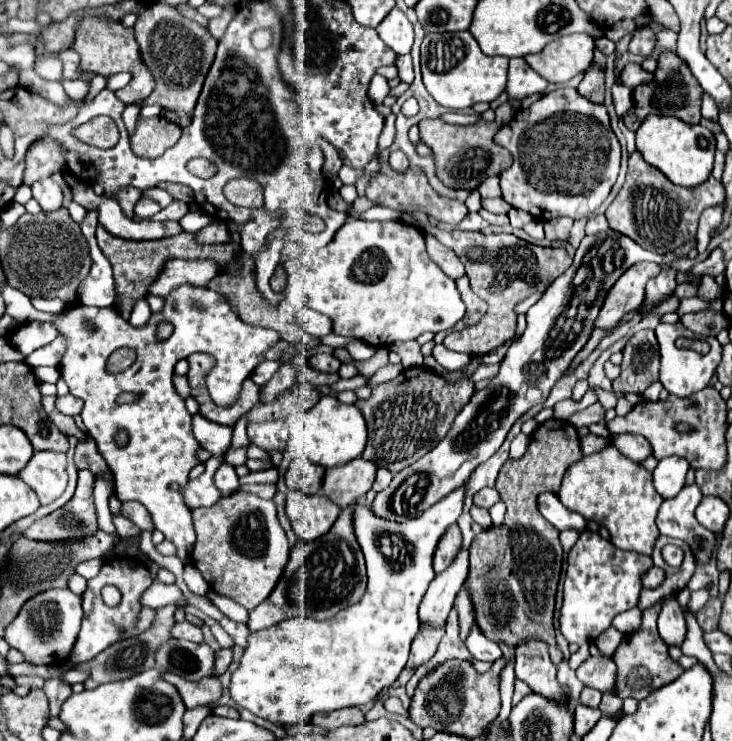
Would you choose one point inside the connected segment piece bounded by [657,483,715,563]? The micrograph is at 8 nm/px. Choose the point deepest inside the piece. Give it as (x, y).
(676, 518)

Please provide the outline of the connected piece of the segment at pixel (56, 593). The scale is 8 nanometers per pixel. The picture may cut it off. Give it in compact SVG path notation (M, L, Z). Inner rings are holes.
M47 589L31 597L5 629L5 641L9 647L21 651L29 665L63 665L77 641L79 625L83 619L81 597L69 589Z

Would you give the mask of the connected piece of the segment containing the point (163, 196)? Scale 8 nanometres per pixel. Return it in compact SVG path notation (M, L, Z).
M158 187L149 188L149 191L143 191L142 196L155 200L161 207L171 205L171 201L173 201L173 197L171 197L167 191Z

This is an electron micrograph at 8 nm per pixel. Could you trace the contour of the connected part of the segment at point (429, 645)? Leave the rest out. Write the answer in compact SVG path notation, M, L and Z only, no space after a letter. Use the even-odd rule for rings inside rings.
M421 627L421 631L417 633L411 645L411 657L407 667L419 667L427 663L435 655L443 635L445 635L445 627Z

